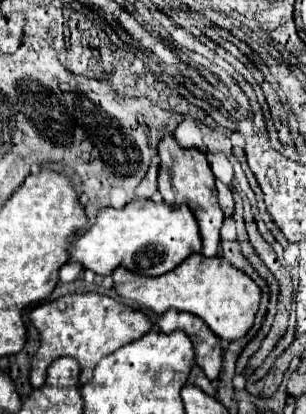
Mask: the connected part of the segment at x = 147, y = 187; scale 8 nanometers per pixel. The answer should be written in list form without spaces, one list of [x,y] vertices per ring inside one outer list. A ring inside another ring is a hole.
[[[152,166],[152,168],[148,170],[148,174],[144,176],[144,180],[138,184],[138,188],[136,188],[136,198],[140,198],[140,200],[152,198],[152,194],[158,190],[158,188],[156,188],[156,178],[158,178],[158,168]]]

